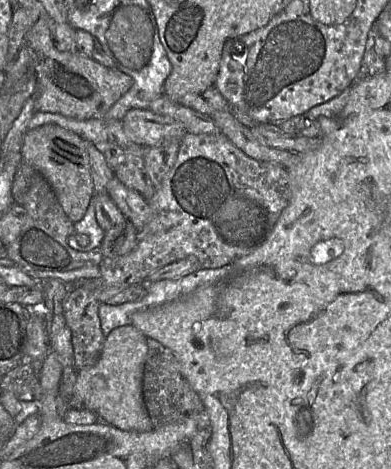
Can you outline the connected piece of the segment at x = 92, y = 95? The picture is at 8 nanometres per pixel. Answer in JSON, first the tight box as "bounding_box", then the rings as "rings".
{"bounding_box":[26,16,133,120],"rings":[[[40,16],[26,35],[31,69],[36,75],[35,109],[77,120],[103,118],[133,85],[133,78],[101,65],[79,52],[61,52],[54,46],[46,17]]]}

